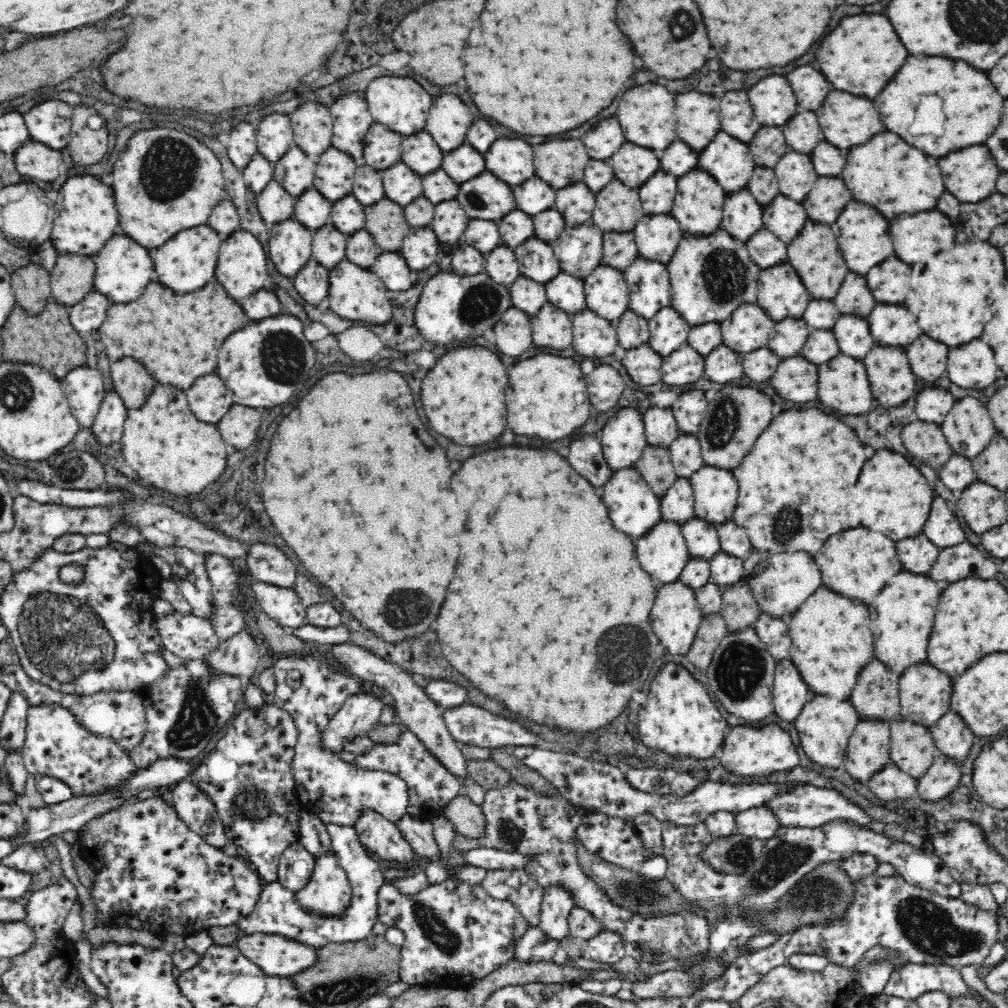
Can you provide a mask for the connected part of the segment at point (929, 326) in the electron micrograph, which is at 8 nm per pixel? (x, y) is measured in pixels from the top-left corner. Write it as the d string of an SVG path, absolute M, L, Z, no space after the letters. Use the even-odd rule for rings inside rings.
M970 242L956 244L950 252L940 252L928 264L912 266L912 284L906 296L906 308L916 316L916 322L924 330L926 336L946 344L946 346L962 346L982 336L984 332L984 310L986 298L1000 282L990 284L992 280L984 280L986 276L1004 276L1004 260L1000 252L988 242ZM972 300L972 302L970 302ZM970 304L970 306L968 306ZM960 308L978 308L978 310L960 310Z

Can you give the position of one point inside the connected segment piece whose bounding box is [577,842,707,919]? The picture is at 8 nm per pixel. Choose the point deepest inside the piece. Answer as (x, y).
(637, 894)

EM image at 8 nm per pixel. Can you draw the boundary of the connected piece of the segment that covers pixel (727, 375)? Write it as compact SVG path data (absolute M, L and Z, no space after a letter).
M720 346L708 356L704 356L705 369L703 376L714 384L726 384L744 376L742 355L730 352L730 348Z

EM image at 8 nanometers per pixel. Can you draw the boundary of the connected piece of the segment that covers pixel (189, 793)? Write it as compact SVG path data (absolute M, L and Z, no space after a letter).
M184 780L177 783L172 797L177 816L207 844L223 849L230 843L216 807L203 791Z

